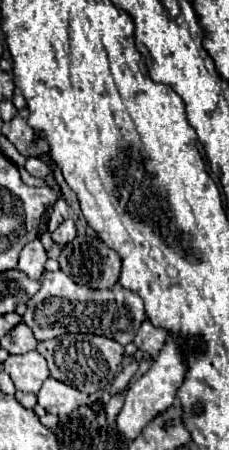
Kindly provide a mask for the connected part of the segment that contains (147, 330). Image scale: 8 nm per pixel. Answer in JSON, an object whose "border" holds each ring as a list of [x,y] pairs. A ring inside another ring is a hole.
{"border":[[[144,320],[140,330],[136,332],[134,344],[144,352],[146,358],[154,358],[162,348],[162,344],[166,342],[166,336],[168,336],[166,328],[158,328],[150,320]]]}

